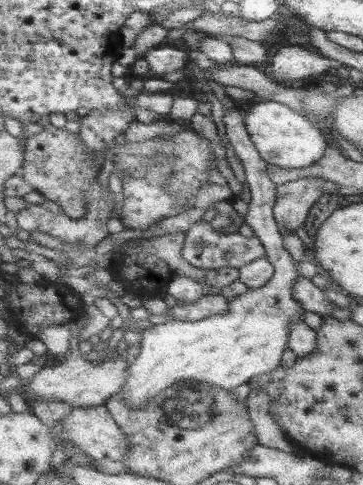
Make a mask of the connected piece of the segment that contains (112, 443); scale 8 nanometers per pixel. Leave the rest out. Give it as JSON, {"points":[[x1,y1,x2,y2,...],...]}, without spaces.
{"points":[[107,404,75,406,73,411,64,420,59,421,59,423,64,427,66,438,95,459,101,460,105,459,105,457,110,457,115,461,125,463,132,452,132,445,128,436,123,431,120,423,117,423,116,416,112,414]]}

